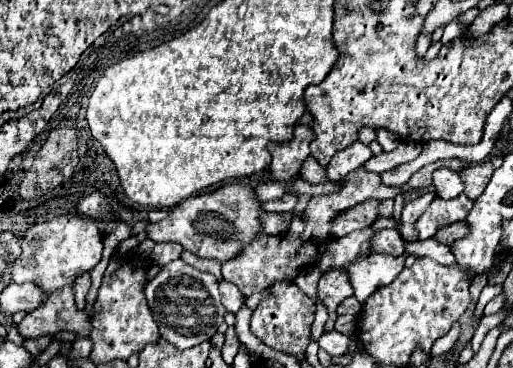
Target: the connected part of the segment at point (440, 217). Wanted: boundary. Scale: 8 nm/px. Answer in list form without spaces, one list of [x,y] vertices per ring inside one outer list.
[[[466,194],[456,196],[454,200],[442,200],[442,198],[434,198],[434,202],[430,204],[430,208],[416,220],[414,228],[420,236],[420,240],[432,238],[434,232],[446,224],[464,220],[470,212],[470,208],[474,206],[474,200],[470,200]]]

